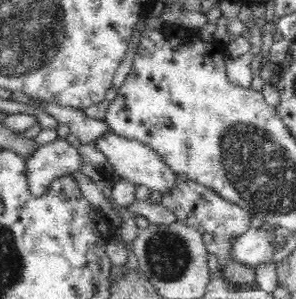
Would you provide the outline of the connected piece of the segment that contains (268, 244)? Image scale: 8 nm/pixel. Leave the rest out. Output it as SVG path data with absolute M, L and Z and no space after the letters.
M250 227L233 243L231 259L255 267L269 263L275 253L275 232Z

